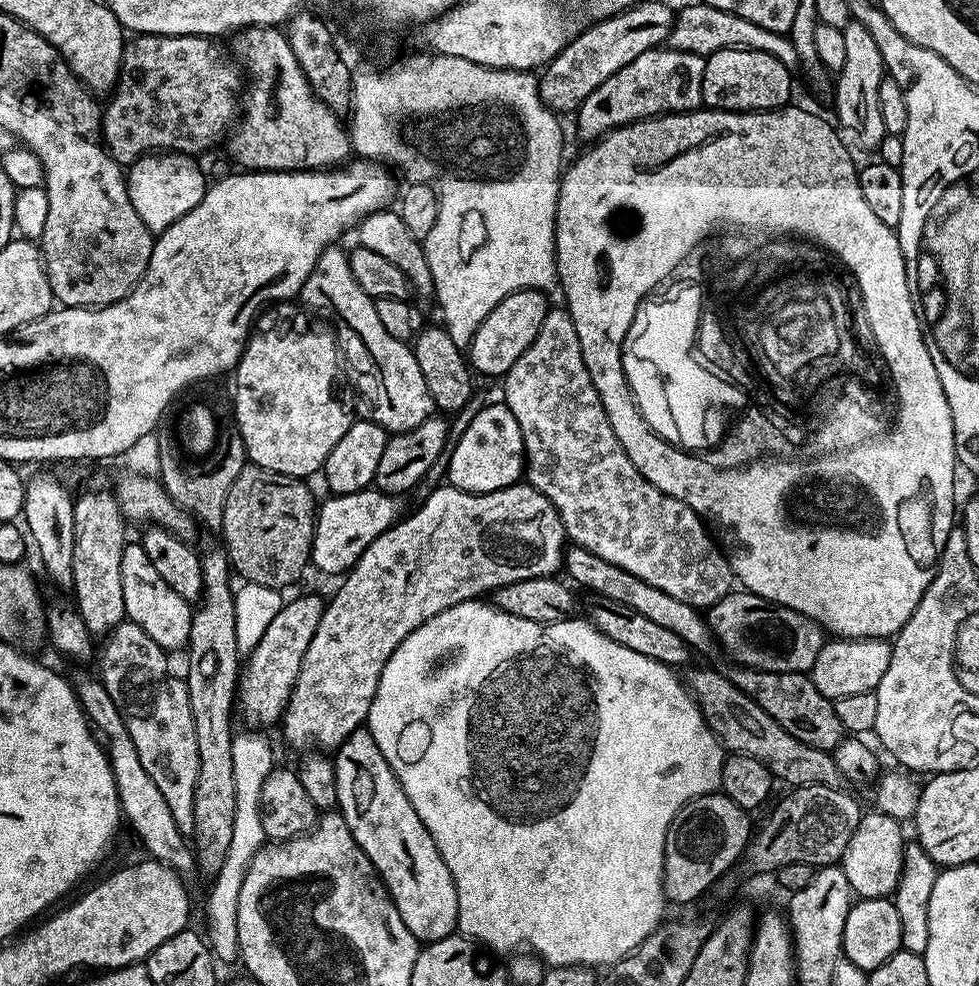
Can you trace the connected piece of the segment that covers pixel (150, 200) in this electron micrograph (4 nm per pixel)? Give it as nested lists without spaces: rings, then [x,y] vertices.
[[[157,150],[140,157],[127,169],[128,197],[134,210],[138,210],[138,218],[142,218],[142,222],[152,233],[165,232],[174,222],[178,222],[178,218],[190,214],[190,210],[194,210],[194,206],[198,206],[198,202],[202,202],[206,183],[204,184],[204,176],[200,173],[199,166],[192,160],[195,159],[191,155],[181,154],[175,150]]]

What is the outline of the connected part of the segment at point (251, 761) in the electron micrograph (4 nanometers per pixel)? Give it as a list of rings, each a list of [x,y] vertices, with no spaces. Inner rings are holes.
[[[248,730],[252,732],[237,733],[231,744],[231,754],[233,755],[234,767],[234,786],[235,786],[235,818],[233,839],[230,841],[230,849],[227,850],[226,861],[222,864],[222,870],[214,877],[210,894],[208,896],[208,904],[206,912],[208,914],[208,932],[206,936],[209,941],[209,947],[213,951],[213,955],[221,962],[233,962],[239,957],[239,948],[237,946],[237,908],[238,896],[241,893],[242,882],[245,880],[245,871],[248,869],[250,861],[253,860],[254,854],[262,848],[267,841],[267,836],[262,827],[261,818],[261,794],[262,783],[266,780],[269,773],[272,772],[274,761],[272,761],[272,750],[267,740],[259,731]]]

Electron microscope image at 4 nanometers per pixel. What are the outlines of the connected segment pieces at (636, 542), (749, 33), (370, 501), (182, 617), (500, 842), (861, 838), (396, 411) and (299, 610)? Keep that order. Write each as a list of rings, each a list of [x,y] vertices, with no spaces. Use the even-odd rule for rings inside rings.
[[[553,307],[546,314],[546,318],[542,318],[542,326],[538,326],[538,338],[534,338],[534,342],[530,342],[530,346],[522,354],[522,358],[518,358],[518,362],[514,362],[514,366],[510,366],[510,370],[502,378],[502,384],[504,384],[503,403],[507,404],[510,414],[514,414],[514,418],[518,418],[518,430],[522,430],[527,483],[538,489],[554,506],[554,510],[558,510],[565,537],[575,547],[590,550],[594,554],[598,554],[598,558],[606,558],[606,562],[614,562],[614,566],[622,566],[622,570],[630,570],[630,574],[642,578],[642,582],[650,582],[650,586],[658,586],[658,590],[666,590],[666,594],[670,594],[670,598],[678,598],[701,610],[707,609],[733,591],[734,573],[729,557],[725,553],[724,556],[720,553],[721,545],[714,539],[713,533],[706,527],[705,521],[700,519],[699,514],[685,500],[680,500],[676,496],[667,496],[665,492],[658,490],[658,486],[651,484],[636,469],[634,462],[630,462],[626,450],[622,450],[622,446],[614,434],[614,426],[610,426],[610,418],[606,418],[606,410],[598,398],[598,390],[594,390],[594,382],[590,382],[586,362],[582,362],[582,346],[578,346],[578,330],[574,330],[574,322],[567,310],[563,307]]]
[[[702,2],[688,4],[675,13],[672,22],[672,33],[668,35],[667,47],[676,48],[680,52],[698,54],[705,58],[723,48],[749,48],[755,52],[765,52],[778,62],[782,62],[789,70],[797,67],[796,51],[787,35],[770,30],[762,30],[762,26],[754,26],[754,22],[746,22],[746,18],[738,18],[738,14],[730,14],[726,10],[718,10],[714,6],[706,6]]]
[[[369,486],[362,492],[351,492],[345,496],[335,494],[327,497],[329,500],[319,505],[316,514],[316,533],[312,539],[311,567],[320,572],[347,573],[353,568],[357,558],[364,553],[366,546],[374,542],[391,528],[398,519],[396,504],[387,492]]]
[[[128,542],[124,545],[122,594],[126,598],[127,619],[131,623],[142,626],[142,630],[146,630],[146,634],[150,634],[150,638],[154,638],[154,642],[158,642],[160,648],[165,650],[183,649],[187,645],[190,638],[190,626],[192,625],[193,605],[181,598],[174,590],[170,590],[170,586],[158,575],[158,570],[154,570],[154,565],[150,563],[150,558],[146,558],[146,554],[138,542]]]
[[[479,599],[467,600],[453,608],[442,610],[434,618],[430,618],[418,630],[414,630],[390,654],[386,666],[380,671],[380,681],[378,690],[372,699],[372,705],[368,711],[366,721],[366,731],[374,738],[378,750],[386,758],[386,762],[394,770],[406,798],[410,798],[410,806],[422,818],[422,826],[430,830],[430,838],[434,838],[434,846],[438,846],[438,854],[442,854],[442,862],[446,862],[446,870],[450,870],[450,878],[454,878],[454,890],[458,894],[458,918],[456,927],[463,935],[471,936],[473,940],[479,942],[483,947],[492,949],[497,954],[511,953],[513,950],[520,950],[525,944],[525,949],[531,950],[535,955],[544,961],[545,965],[557,968],[558,966],[574,966],[575,964],[587,964],[597,966],[611,966],[616,961],[621,960],[639,946],[652,931],[660,927],[665,919],[664,904],[664,847],[666,846],[666,834],[673,818],[694,798],[699,796],[711,796],[720,787],[722,778],[722,766],[726,759],[726,749],[721,744],[720,739],[712,732],[712,727],[706,722],[702,710],[697,706],[696,699],[688,691],[685,681],[675,676],[673,669],[662,662],[654,662],[654,658],[646,658],[646,654],[638,654],[630,650],[630,646],[622,646],[606,634],[602,634],[587,619],[573,618],[571,620],[559,620],[553,624],[539,624],[530,622],[526,618],[514,618],[514,614],[506,614],[498,610],[491,603],[481,602]]]
[[[868,810],[863,813],[842,859],[846,879],[857,897],[888,898],[895,893],[905,862],[906,839],[900,828],[903,828],[901,821],[884,812]]]
[[[333,246],[322,253],[316,260],[314,270],[310,270],[306,282],[300,287],[299,299],[307,311],[334,325],[334,335],[338,341],[338,352],[342,357],[343,367],[344,364],[348,367],[348,376],[352,379],[357,394],[364,399],[360,404],[361,410],[364,411],[361,412],[363,419],[373,420],[375,424],[382,426],[385,432],[395,434],[414,430],[414,426],[433,415],[434,405],[426,390],[426,378],[422,378],[418,358],[405,341],[386,334],[382,321],[378,319],[375,300],[366,294],[366,290],[362,290],[362,286],[358,286],[358,282],[354,282],[352,271],[348,268],[348,252],[345,249]]]
[[[300,596],[284,602],[261,640],[247,653],[238,683],[238,708],[252,723],[249,725],[272,724],[275,720],[277,723],[283,717],[298,670],[302,670],[302,658],[306,658],[306,646],[310,646],[310,638],[314,638],[314,630],[318,630],[318,622],[322,622],[325,603],[325,597],[320,596]]]

